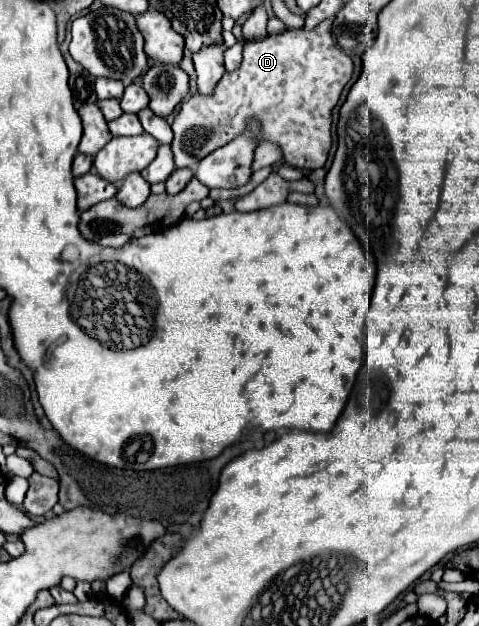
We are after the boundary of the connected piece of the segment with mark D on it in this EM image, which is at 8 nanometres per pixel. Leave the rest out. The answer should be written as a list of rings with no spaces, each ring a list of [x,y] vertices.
[[[327,19],[319,23],[313,31],[309,29],[287,29],[277,35],[267,35],[259,41],[247,41],[243,49],[243,63],[237,71],[225,73],[215,87],[213,95],[193,95],[181,105],[181,111],[175,115],[173,133],[175,139],[171,143],[175,165],[177,167],[195,167],[203,157],[211,151],[223,147],[233,137],[237,137],[251,119],[261,121],[261,139],[273,141],[281,145],[283,159],[297,169],[319,169],[327,161],[327,153],[331,149],[331,109],[337,105],[339,95],[353,73],[353,61],[343,49],[337,49],[329,29],[331,21]]]

